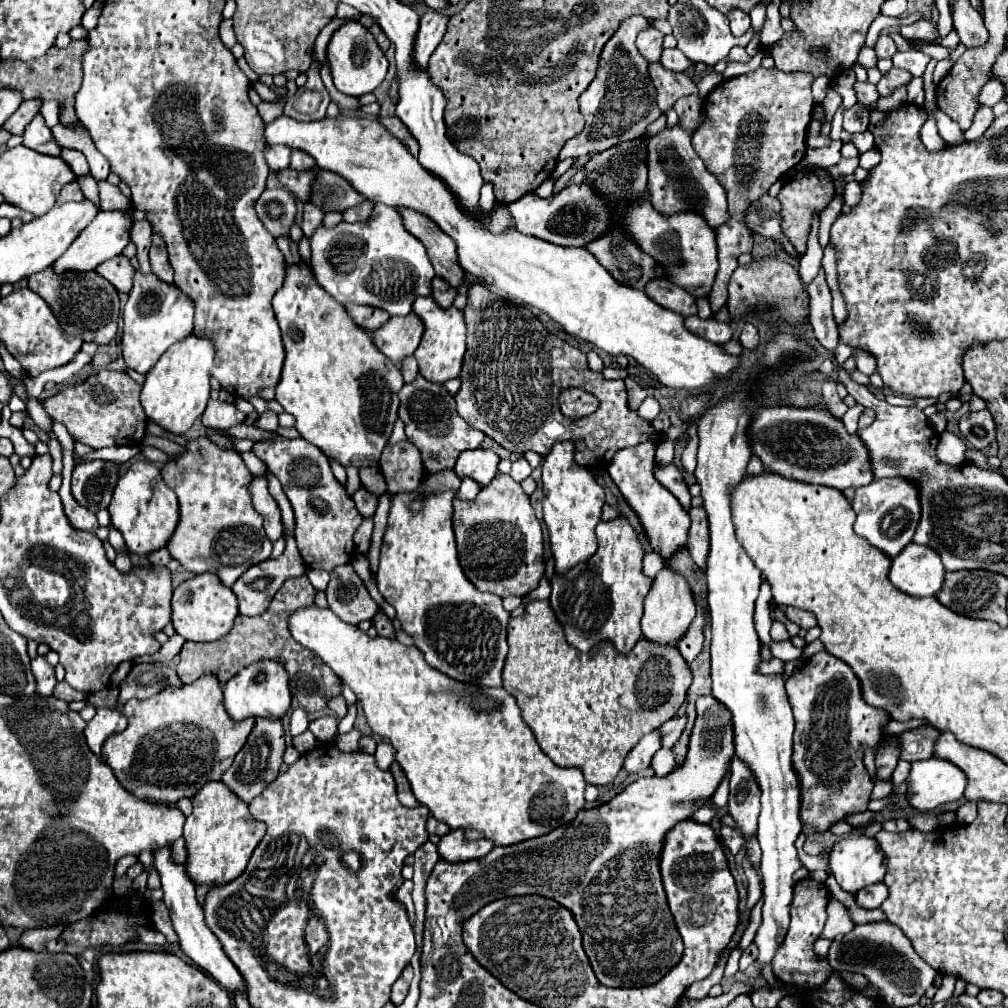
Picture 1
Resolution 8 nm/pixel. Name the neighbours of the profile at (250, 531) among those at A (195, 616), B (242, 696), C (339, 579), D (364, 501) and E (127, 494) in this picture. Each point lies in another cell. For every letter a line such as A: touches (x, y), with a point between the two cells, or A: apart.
A: touches (216, 576)
B: apart
C: apart
D: apart
E: touches (177, 501)

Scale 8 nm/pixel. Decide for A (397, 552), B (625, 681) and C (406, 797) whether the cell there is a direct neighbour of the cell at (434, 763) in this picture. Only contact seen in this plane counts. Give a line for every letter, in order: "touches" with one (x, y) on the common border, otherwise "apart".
A: touches (449, 676)
B: touches (536, 739)
C: touches (408, 782)

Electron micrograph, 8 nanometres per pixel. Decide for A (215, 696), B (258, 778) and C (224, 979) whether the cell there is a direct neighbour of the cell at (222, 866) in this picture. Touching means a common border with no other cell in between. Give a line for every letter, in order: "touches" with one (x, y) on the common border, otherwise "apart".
A: touches (204, 785)
B: touches (233, 792)
C: touches (189, 876)

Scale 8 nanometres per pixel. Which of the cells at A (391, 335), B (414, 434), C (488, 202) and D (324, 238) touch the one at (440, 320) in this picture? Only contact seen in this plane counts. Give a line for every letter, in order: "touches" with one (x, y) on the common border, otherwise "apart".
A: touches (423, 329)
B: touches (429, 380)
C: apart
D: touches (416, 298)

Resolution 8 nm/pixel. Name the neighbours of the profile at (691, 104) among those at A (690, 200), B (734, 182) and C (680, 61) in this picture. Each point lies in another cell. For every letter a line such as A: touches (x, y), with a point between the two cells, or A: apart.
A: touches (684, 129)
B: touches (704, 116)
C: apart

